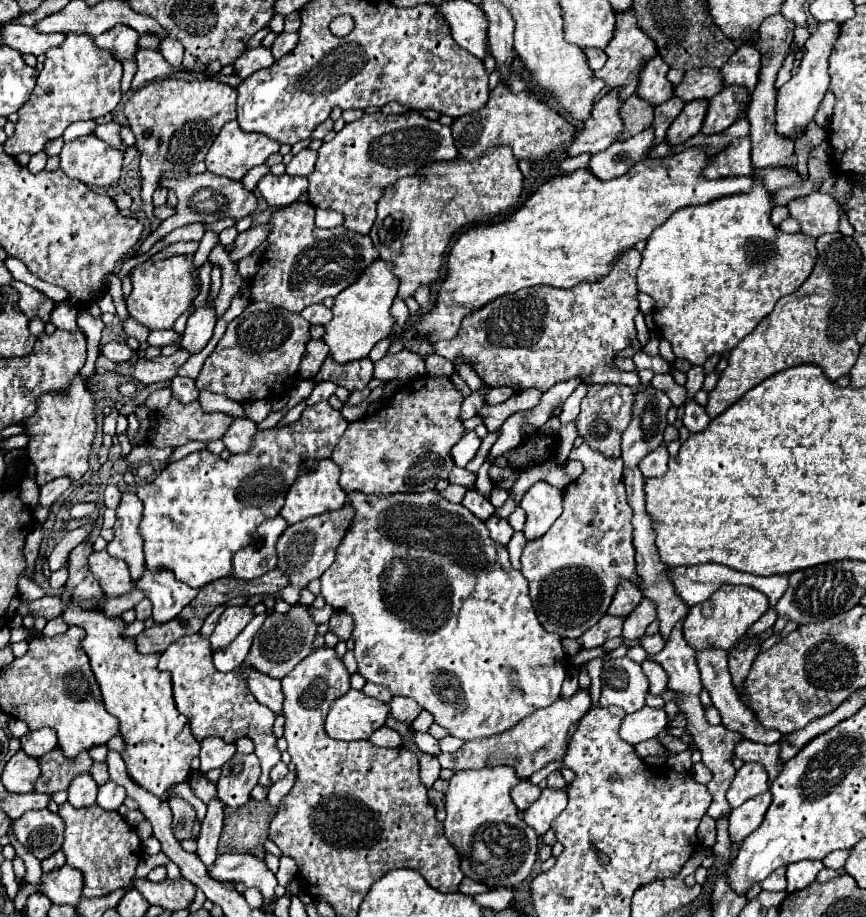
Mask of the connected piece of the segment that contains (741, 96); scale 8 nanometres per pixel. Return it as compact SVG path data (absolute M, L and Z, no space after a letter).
M723 87L715 97L707 101L707 113L703 121L703 135L715 135L733 125L743 115L743 103L749 105L749 95L743 87Z

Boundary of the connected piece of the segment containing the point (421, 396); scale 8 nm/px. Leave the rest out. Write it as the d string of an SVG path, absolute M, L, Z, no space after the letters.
M421 377L403 385L391 399L387 399L375 415L363 417L355 423L349 423L347 431L339 439L331 459L341 467L341 487L345 493L361 491L365 495L393 495L393 493L423 493L435 489L437 481L447 479L449 471L455 467L449 457L451 447L465 433L459 421L463 397L455 389L449 377Z

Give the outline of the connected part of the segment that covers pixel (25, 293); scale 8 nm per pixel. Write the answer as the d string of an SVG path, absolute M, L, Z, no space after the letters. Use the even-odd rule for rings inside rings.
M13 281L11 286L16 289L20 295L18 305L29 319L39 317L43 323L51 322L50 316L53 310L54 303L43 293L33 289L33 287L26 285L21 281Z

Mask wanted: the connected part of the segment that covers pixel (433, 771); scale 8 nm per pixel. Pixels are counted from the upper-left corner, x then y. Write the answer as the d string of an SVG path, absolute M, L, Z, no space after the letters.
M426 753L421 754L418 759L421 781L429 789L439 778L441 766L436 757L431 757L431 755L427 755Z

